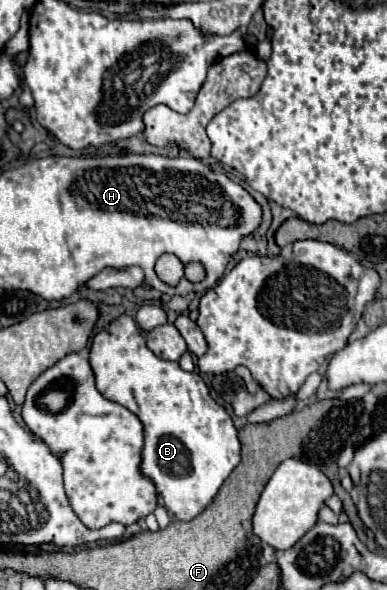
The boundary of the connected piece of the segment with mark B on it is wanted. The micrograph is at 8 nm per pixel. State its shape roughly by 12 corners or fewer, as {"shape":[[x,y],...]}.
{"shape":[[128,314],[92,338],[98,392],[144,424],[140,470],[176,520],[240,462],[198,374]]}

